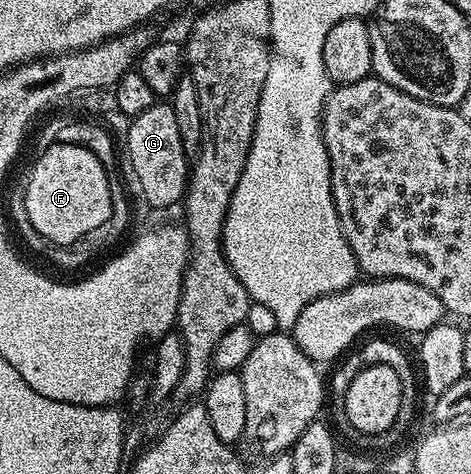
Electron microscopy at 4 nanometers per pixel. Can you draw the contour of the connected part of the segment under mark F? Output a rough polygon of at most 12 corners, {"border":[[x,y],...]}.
{"border":[[50,144],[23,186],[35,231],[71,246],[112,214],[108,170]]}

